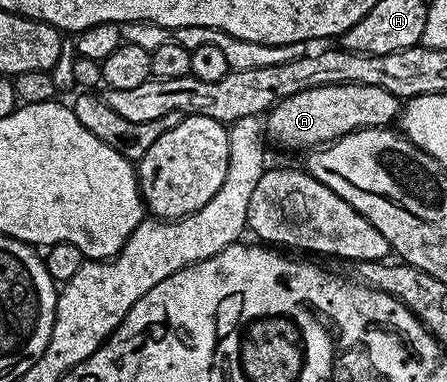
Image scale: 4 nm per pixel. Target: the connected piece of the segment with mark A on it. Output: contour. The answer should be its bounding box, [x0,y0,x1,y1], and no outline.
[266,84,402,148]

